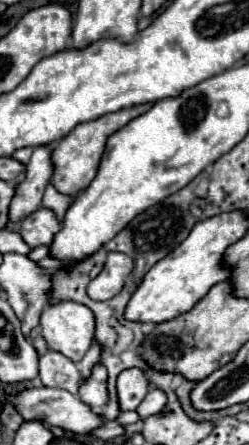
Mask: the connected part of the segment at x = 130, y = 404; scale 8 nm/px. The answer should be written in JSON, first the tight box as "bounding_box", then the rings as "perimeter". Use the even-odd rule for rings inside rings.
{"bounding_box":[117,368,149,410],"perimeter":[[[129,368],[117,378],[117,402],[119,410],[135,410],[141,404],[141,398],[149,392],[149,382],[139,368]]]}

